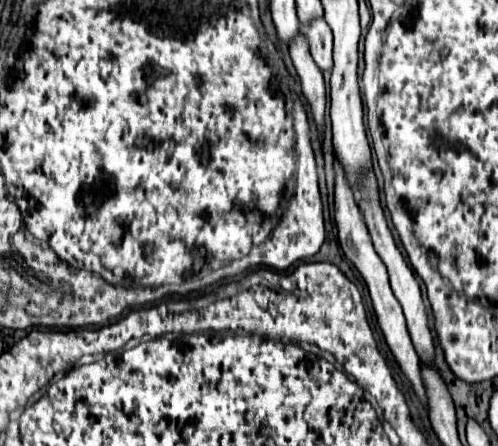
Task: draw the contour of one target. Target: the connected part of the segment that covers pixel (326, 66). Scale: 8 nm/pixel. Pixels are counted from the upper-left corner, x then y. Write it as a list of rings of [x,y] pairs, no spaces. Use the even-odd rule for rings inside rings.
[[[315,19],[309,27],[303,29],[309,45],[311,57],[321,71],[333,69],[333,33],[325,19]]]

